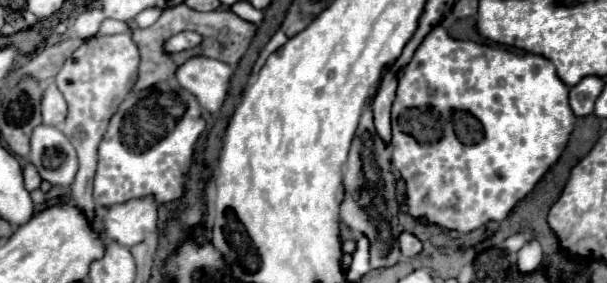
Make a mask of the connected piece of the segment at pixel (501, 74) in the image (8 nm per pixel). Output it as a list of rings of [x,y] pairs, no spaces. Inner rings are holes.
[[[439,25],[439,27],[435,27],[435,29],[433,29],[433,31],[431,31],[431,33],[429,33],[429,35],[427,35],[427,37],[425,37],[425,39],[423,39],[423,43],[421,43],[421,45],[419,45],[419,49],[417,49],[417,51],[415,51],[415,55],[413,55],[413,59],[411,59],[411,61],[409,61],[409,65],[407,65],[407,67],[405,67],[405,71],[403,71],[403,75],[401,75],[401,79],[399,79],[399,87],[419,87],[419,89],[397,89],[397,97],[395,97],[395,101],[393,101],[393,111],[391,111],[391,115],[393,115],[393,113],[399,113],[399,117],[393,117],[393,139],[391,139],[391,151],[393,151],[393,163],[395,163],[395,167],[397,167],[397,169],[399,169],[399,173],[401,173],[401,177],[403,177],[403,179],[405,179],[405,183],[407,183],[407,205],[409,205],[409,215],[413,215],[413,217],[425,217],[425,219],[427,219],[427,221],[429,221],[429,223],[435,223],[435,225],[439,225],[439,227],[445,227],[445,229],[453,229],[453,231],[457,231],[457,233],[469,233],[469,231],[473,231],[473,229],[477,229],[477,227],[481,227],[481,225],[483,225],[483,223],[487,223],[487,221],[503,221],[503,219],[505,219],[505,217],[507,217],[507,215],[509,215],[509,211],[511,211],[511,209],[513,209],[513,207],[515,207],[515,205],[517,205],[517,203],[519,203],[519,201],[521,201],[521,199],[523,199],[523,197],[525,197],[525,195],[527,195],[527,193],[529,193],[529,191],[531,191],[531,189],[533,189],[533,187],[535,187],[535,185],[537,185],[537,181],[539,181],[539,179],[541,179],[541,177],[543,177],[543,175],[545,175],[545,173],[547,173],[547,169],[549,169],[549,167],[551,167],[551,165],[553,165],[553,163],[555,163],[555,161],[557,161],[557,159],[559,159],[559,155],[561,155],[561,153],[563,153],[563,149],[565,149],[565,145],[567,145],[567,139],[569,139],[569,137],[567,137],[567,135],[571,135],[571,131],[573,131],[573,123],[575,123],[575,117],[573,117],[573,113],[571,113],[571,107],[569,107],[569,101],[567,101],[567,95],[569,95],[569,93],[567,93],[567,87],[565,87],[565,85],[563,85],[563,81],[561,81],[561,79],[559,79],[559,77],[557,77],[557,73],[555,73],[555,67],[553,67],[553,63],[551,63],[551,61],[549,61],[549,59],[545,59],[545,57],[541,57],[541,55],[531,55],[531,53],[529,53],[529,55],[523,55],[523,57],[521,57],[521,55],[515,55],[515,53],[511,53],[511,51],[507,51],[507,49],[501,49],[501,47],[489,47],[489,45],[477,45],[477,43],[473,43],[473,41],[457,41],[457,39],[451,39],[451,37],[449,37],[449,35],[447,35],[447,31],[445,31],[445,29],[443,29],[443,27],[441,27],[441,25]],[[413,95],[417,95],[417,97],[419,97],[419,105],[417,105],[417,107],[411,107],[411,97],[413,97]],[[399,99],[405,99],[405,107],[407,107],[407,109],[401,109],[401,111],[395,111],[395,103],[397,103],[397,105],[399,105]],[[455,111],[469,111],[469,113],[471,113],[471,115],[473,115],[473,117],[477,117],[477,119],[479,119],[479,123],[481,123],[481,125],[483,125],[483,139],[481,139],[481,141],[479,141],[479,143],[473,143],[473,145],[463,145],[463,143],[461,143],[461,141],[459,141],[459,139],[457,139],[457,135],[455,135],[455,129],[453,129],[453,125],[451,125],[451,115],[453,115],[453,113],[455,113]]]

